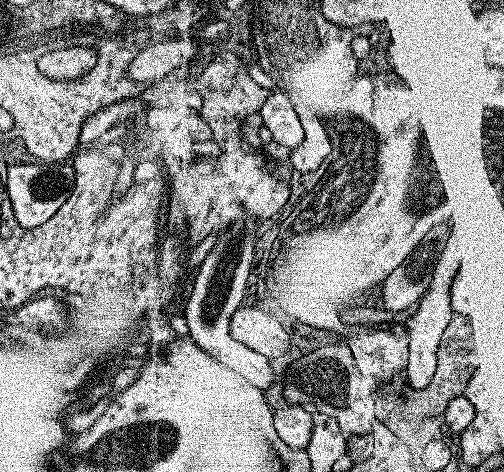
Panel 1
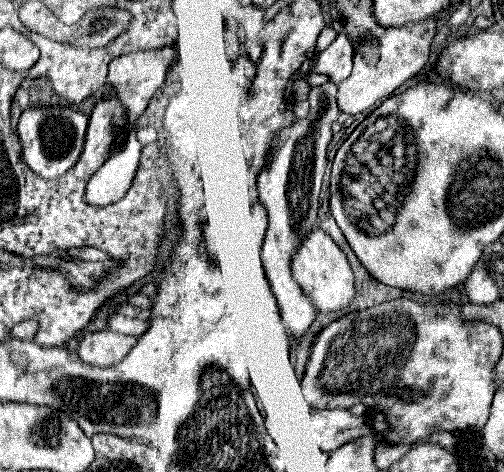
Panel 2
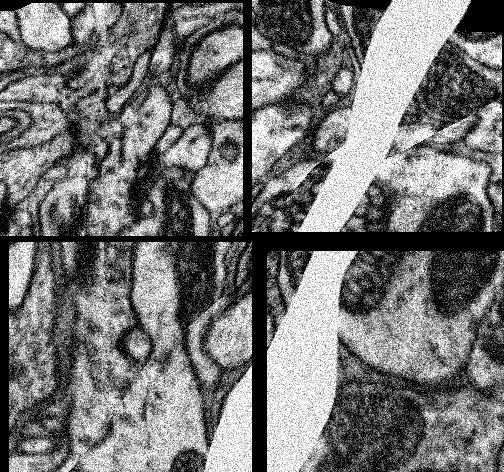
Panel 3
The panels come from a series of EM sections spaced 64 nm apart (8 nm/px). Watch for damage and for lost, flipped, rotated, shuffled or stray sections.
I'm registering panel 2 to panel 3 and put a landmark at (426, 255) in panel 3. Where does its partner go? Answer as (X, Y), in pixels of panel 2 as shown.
(437, 190)

